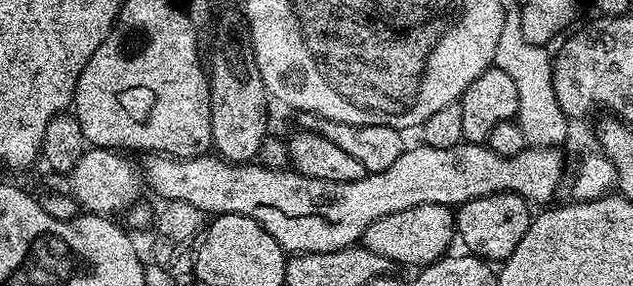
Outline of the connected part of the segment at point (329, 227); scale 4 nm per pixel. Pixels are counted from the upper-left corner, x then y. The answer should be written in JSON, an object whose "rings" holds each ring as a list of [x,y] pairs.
{"rings":[[[460,142],[458,145],[454,145],[450,149],[430,149],[429,147],[425,147],[423,145],[415,145],[416,147],[409,146],[402,153],[402,157],[398,157],[398,161],[394,161],[394,165],[389,165],[388,168],[382,169],[381,171],[374,171],[371,173],[365,173],[362,178],[358,181],[318,181],[314,177],[306,177],[305,175],[300,175],[294,169],[285,169],[282,171],[275,171],[274,169],[270,169],[269,167],[265,167],[263,165],[245,165],[242,163],[229,163],[227,159],[222,159],[217,157],[215,154],[209,153],[206,155],[195,155],[194,157],[190,157],[189,159],[176,159],[173,155],[166,155],[163,153],[148,153],[143,156],[144,159],[144,167],[142,166],[142,179],[145,184],[148,183],[152,186],[152,191],[156,195],[161,195],[159,198],[161,200],[167,201],[169,199],[173,199],[174,201],[186,201],[190,205],[198,205],[198,209],[202,209],[209,216],[215,217],[218,215],[245,215],[246,217],[250,217],[254,221],[258,221],[258,225],[262,225],[262,229],[266,229],[266,233],[270,233],[270,237],[274,237],[274,241],[278,241],[278,245],[283,247],[285,252],[295,253],[301,255],[302,253],[330,253],[331,251],[337,251],[338,249],[342,249],[343,247],[351,247],[353,245],[359,244],[361,240],[364,238],[364,231],[370,226],[374,221],[378,221],[378,217],[386,217],[390,213],[402,213],[402,209],[410,209],[414,205],[434,205],[435,203],[440,203],[444,207],[451,207],[453,209],[460,206],[461,203],[465,203],[466,201],[470,201],[471,199],[477,199],[478,197],[486,197],[487,195],[493,195],[494,193],[498,193],[499,191],[509,191],[510,193],[514,193],[515,195],[521,195],[522,198],[527,199],[529,204],[536,205],[536,203],[544,203],[547,204],[549,201],[547,199],[552,199],[556,195],[556,190],[560,187],[560,182],[564,179],[564,159],[559,154],[561,153],[557,148],[554,147],[528,147],[522,153],[518,153],[514,157],[498,157],[498,153],[494,153],[483,143],[465,143]]]}

